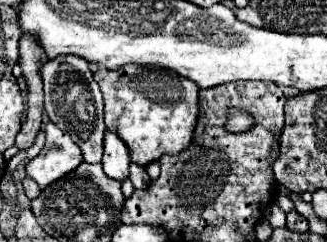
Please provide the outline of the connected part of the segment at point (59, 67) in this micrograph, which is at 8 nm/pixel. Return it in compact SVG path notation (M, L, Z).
M59 57L51 59L41 67L41 77L45 85L45 111L49 119L61 127L69 137L81 147L83 159L87 163L99 163L103 157L103 97L99 85L95 83L89 63L81 57Z

